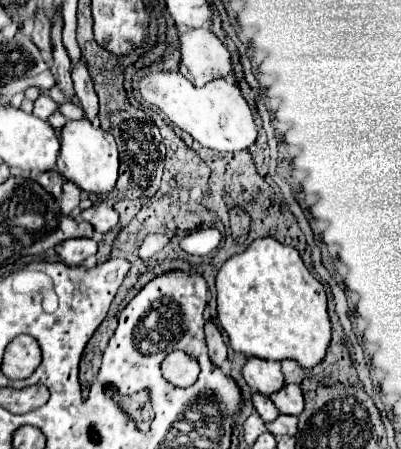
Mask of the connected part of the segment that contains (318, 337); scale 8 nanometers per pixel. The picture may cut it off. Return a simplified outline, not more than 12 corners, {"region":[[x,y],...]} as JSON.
{"region":[[256,238],[216,274],[236,352],[312,368],[326,292],[292,246]]}

